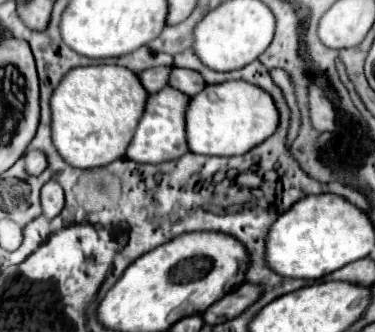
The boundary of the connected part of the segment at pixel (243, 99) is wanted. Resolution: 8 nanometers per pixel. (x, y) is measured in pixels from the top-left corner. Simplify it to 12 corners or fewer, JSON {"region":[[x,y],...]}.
{"region":[[208,85],[186,111],[192,153],[234,157],[278,129],[264,89]]}

